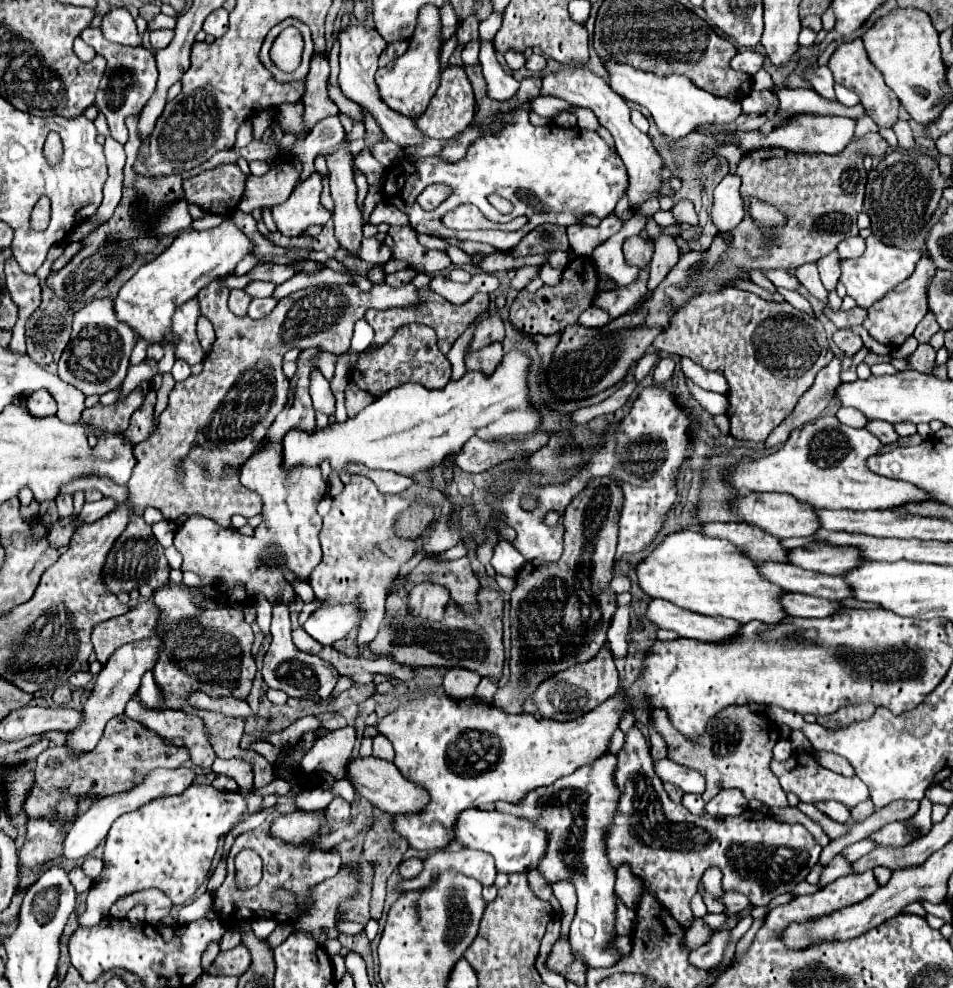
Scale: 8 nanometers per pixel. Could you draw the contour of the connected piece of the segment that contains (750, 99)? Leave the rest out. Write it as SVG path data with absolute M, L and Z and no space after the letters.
M752 90L742 100L742 112L744 114L762 114L768 120L772 120L778 114L778 98L772 90Z

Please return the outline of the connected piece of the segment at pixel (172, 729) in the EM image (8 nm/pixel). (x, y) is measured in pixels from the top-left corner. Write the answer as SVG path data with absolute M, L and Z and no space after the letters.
M133 699L126 704L124 713L161 736L184 740L184 746L194 756L192 764L204 772L210 772L216 754L208 740L202 718L186 710L147 710Z

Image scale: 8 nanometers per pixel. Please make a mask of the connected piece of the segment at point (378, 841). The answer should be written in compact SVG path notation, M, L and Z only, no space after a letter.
M374 808L376 822L366 832L364 840L364 858L368 862L378 862L378 870L374 870L374 884L372 884L372 900L370 900L370 914L372 918L382 916L384 898L386 898L386 880L394 872L394 868L402 862L404 852L408 850L408 842L398 836L390 826L390 816L382 814Z

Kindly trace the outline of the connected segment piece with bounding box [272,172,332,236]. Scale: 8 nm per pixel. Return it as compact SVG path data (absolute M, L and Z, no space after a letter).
M314 172L306 180L298 180L290 198L278 206L272 206L276 226L286 236L300 236L312 224L326 224L330 212L320 204L322 174Z

